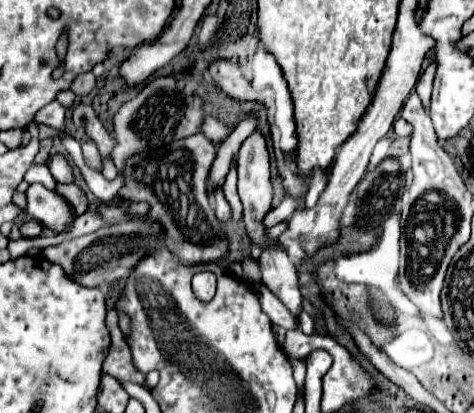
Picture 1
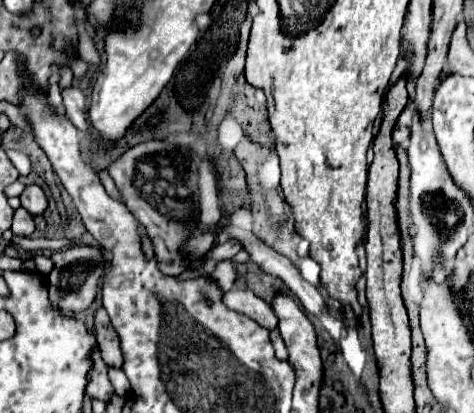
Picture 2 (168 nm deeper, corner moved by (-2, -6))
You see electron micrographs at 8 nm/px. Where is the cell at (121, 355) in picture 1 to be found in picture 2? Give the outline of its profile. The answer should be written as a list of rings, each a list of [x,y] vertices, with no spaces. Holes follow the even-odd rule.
[[[97,309],[95,313],[95,331],[99,339],[99,351],[103,355],[103,361],[107,367],[121,369],[123,367],[123,355],[121,355],[121,341],[117,331],[111,327],[109,315],[105,309]]]

